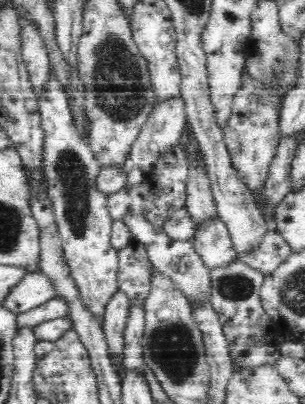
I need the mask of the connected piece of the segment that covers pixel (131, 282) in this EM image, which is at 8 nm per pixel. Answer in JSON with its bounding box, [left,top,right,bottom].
[117,241,152,303]

